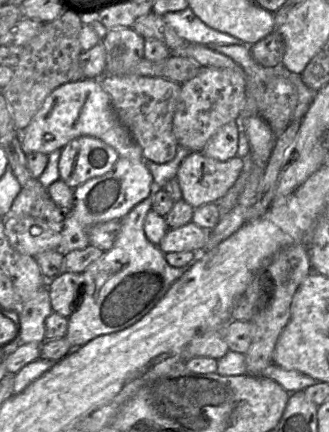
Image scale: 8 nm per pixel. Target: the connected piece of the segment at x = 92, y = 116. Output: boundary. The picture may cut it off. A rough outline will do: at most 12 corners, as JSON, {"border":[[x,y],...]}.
{"border":[[99,79],[67,82],[20,132],[26,155],[92,136],[144,161]]}

